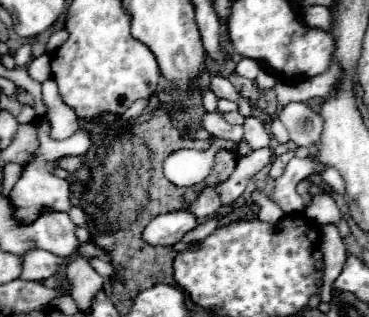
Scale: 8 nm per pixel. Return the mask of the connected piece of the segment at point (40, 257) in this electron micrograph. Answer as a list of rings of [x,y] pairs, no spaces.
[[[32,250],[22,256],[22,280],[48,280],[60,272],[62,260],[46,250]]]

